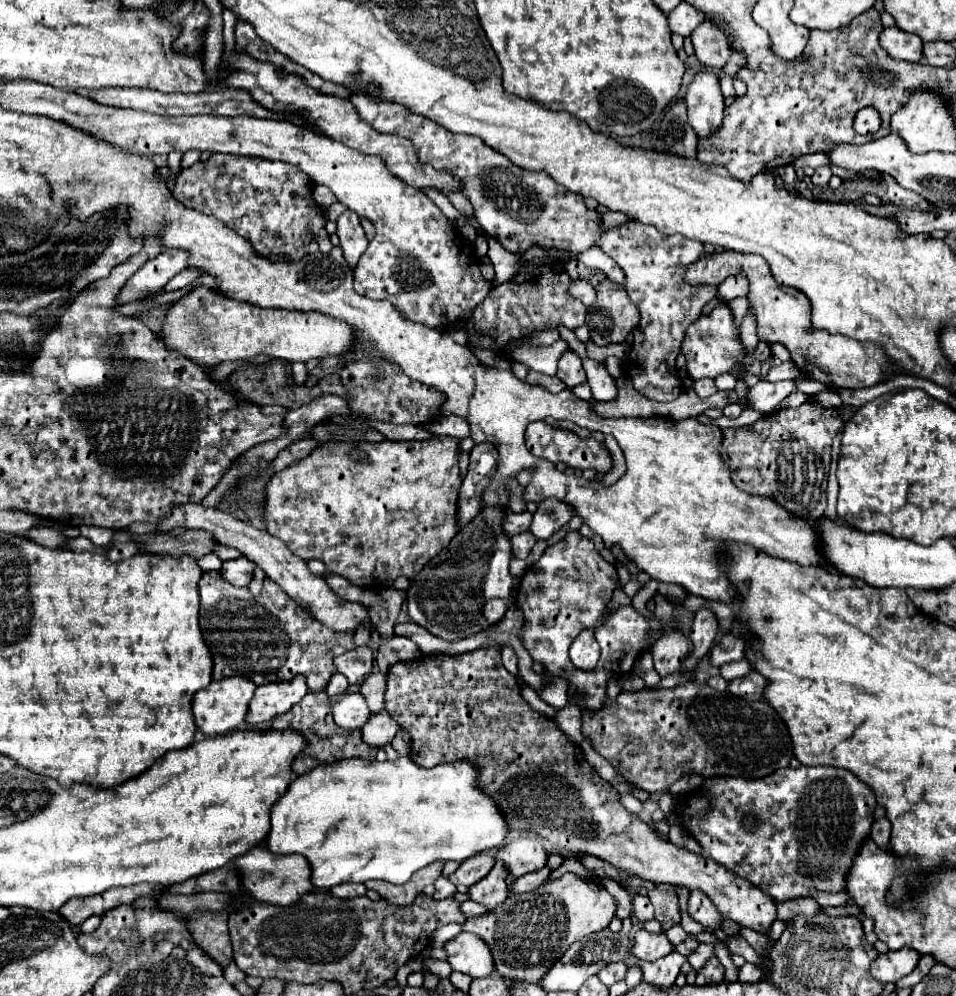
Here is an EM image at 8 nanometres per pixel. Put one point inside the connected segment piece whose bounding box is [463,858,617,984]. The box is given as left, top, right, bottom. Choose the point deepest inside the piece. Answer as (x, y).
(528, 932)

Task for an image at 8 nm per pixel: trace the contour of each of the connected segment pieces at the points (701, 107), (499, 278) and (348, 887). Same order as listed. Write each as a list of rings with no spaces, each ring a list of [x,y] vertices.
[[[711,72],[695,74],[685,96],[689,122],[697,138],[707,138],[719,130],[723,122],[723,96],[719,90],[719,80]]]
[[[481,228],[477,230],[479,236],[483,236],[489,244],[489,252],[487,256],[491,258],[493,266],[495,266],[495,278],[489,282],[491,288],[495,288],[497,284],[505,282],[507,278],[511,278],[515,274],[515,264],[519,264],[519,254],[507,252],[503,246],[499,246],[499,242],[495,242],[489,234],[485,234]]]
[[[343,884],[343,886],[333,886],[331,894],[335,894],[337,898],[355,898],[355,896],[363,896],[365,894],[365,886],[363,884]]]

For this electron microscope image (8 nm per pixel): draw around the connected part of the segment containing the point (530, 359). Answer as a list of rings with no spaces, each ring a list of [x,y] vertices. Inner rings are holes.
[[[523,340],[523,342],[509,346],[507,354],[509,354],[509,358],[525,364],[531,370],[551,376],[557,372],[557,360],[565,352],[565,348],[567,348],[567,344],[563,340],[557,340],[551,346],[535,346],[535,344]]]

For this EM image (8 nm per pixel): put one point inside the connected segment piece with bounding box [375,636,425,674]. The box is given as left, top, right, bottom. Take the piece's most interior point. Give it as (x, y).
(397, 648)

